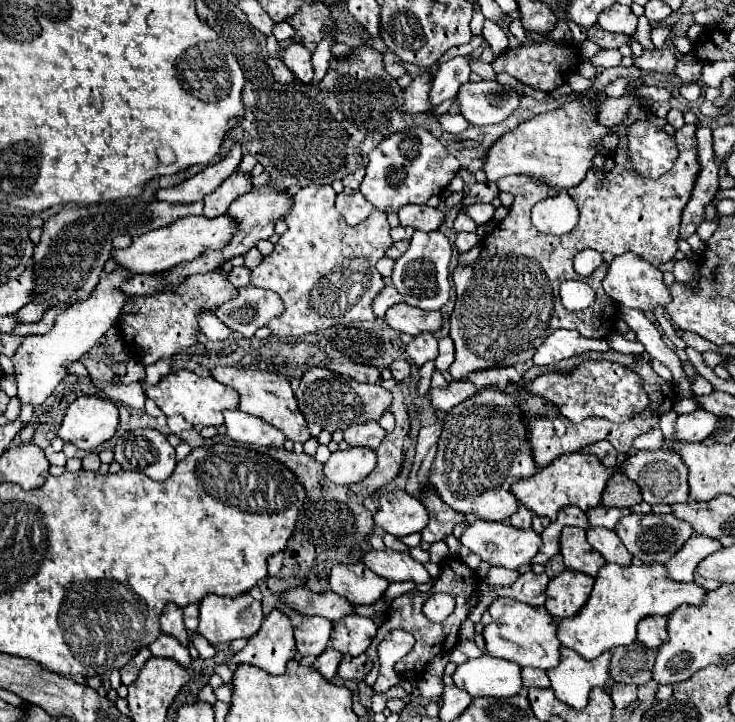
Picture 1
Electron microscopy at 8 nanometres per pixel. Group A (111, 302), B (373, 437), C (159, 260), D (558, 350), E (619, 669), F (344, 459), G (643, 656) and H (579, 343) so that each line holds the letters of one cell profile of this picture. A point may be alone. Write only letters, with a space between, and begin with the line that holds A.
A
B
C
D H
E G
F

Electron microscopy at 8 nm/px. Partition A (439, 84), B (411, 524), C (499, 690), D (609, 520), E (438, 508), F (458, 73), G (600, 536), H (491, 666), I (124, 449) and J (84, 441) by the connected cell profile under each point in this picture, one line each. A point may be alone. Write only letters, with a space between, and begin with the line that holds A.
A F
B
C H
D
E
G
I
J

